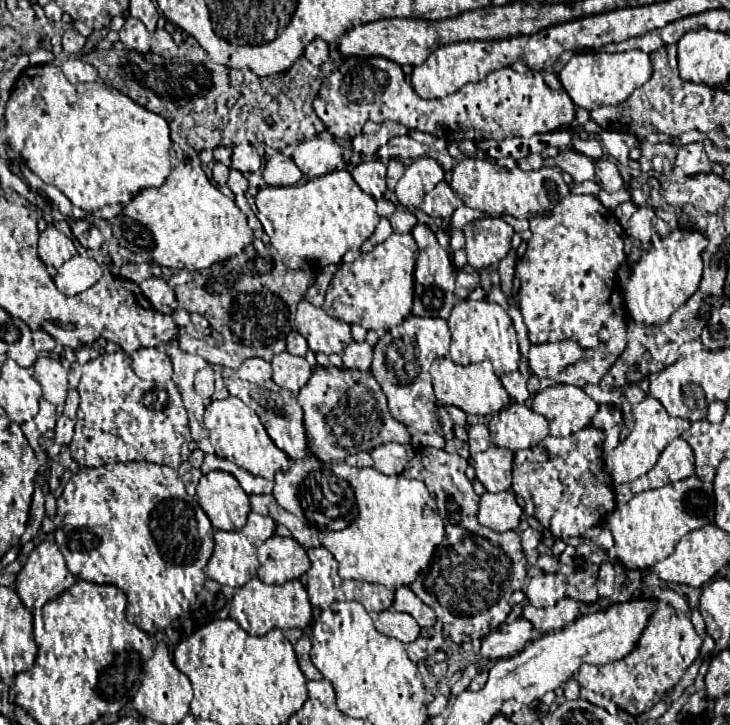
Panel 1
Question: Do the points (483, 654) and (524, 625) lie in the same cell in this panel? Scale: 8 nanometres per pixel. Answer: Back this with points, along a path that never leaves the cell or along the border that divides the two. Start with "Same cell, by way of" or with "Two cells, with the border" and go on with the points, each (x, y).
Same cell, by way of (486, 647), (505, 638)

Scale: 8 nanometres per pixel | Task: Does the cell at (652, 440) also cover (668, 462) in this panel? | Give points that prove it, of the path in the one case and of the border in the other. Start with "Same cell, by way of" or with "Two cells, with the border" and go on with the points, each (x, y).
Two cells, with the border (628, 485), (630, 482), (641, 478), (646, 472), (649, 472), (656, 465), (662, 450), (672, 440), (681, 437)

